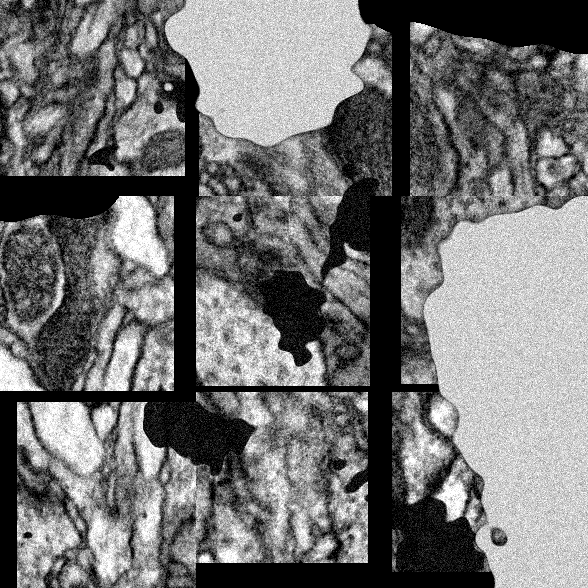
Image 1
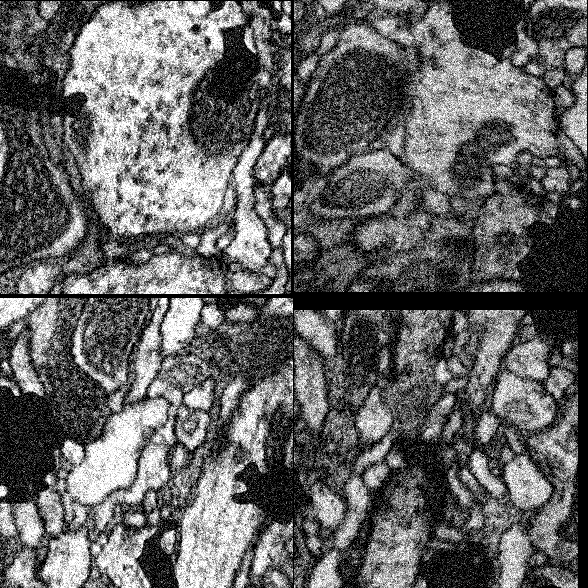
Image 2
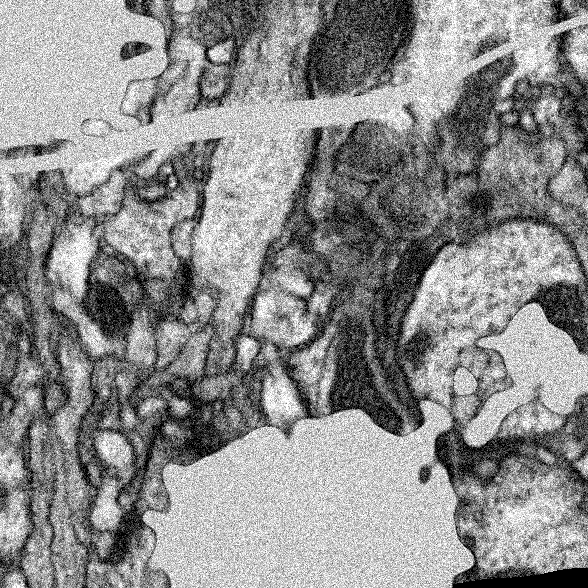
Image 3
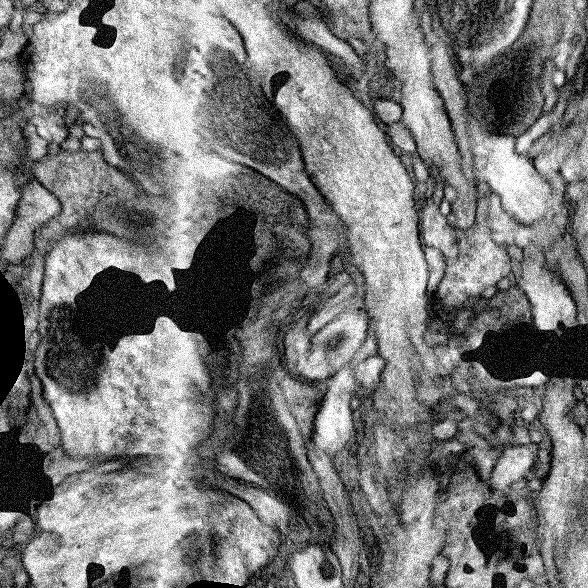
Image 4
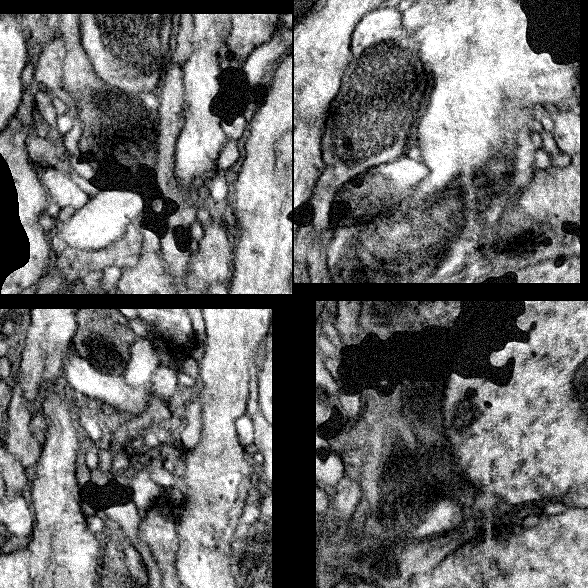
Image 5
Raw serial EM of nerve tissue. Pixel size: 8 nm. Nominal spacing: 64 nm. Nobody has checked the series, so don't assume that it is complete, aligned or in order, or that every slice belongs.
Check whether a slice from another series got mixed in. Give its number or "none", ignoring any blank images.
none

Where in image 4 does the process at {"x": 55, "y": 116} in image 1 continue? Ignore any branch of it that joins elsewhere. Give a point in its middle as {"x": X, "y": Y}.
{"x": 514, "y": 466}

